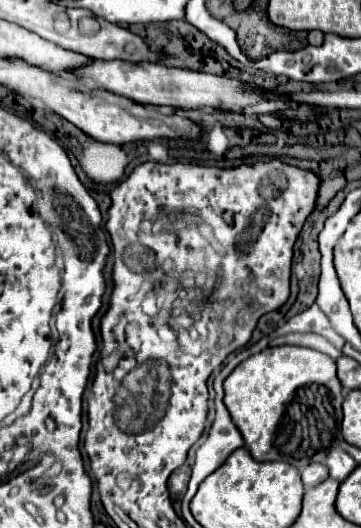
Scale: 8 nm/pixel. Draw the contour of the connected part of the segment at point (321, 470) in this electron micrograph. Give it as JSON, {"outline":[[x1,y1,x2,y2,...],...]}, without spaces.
{"outline":[[311,464,301,472,301,480,303,480,305,488,317,486,327,478,329,478,329,474,327,474,327,466,325,464]]}

